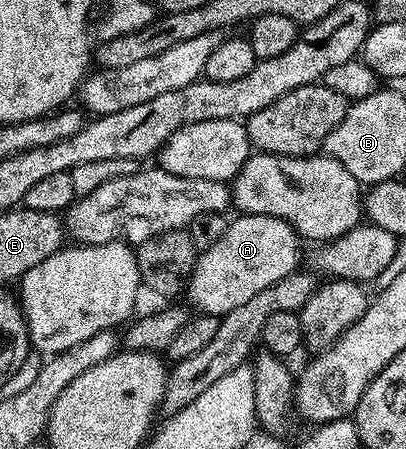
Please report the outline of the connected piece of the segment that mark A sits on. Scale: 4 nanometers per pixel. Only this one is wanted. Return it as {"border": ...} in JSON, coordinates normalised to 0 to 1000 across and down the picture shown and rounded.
{"border":[[[591,477],[557,508],[557,526],[517,552],[490,559],[483,595],[458,630],[461,670],[490,697],[549,704],[608,677],[633,650],[685,633],[704,615],[732,608],[744,532],[729,512],[675,481]]]}

